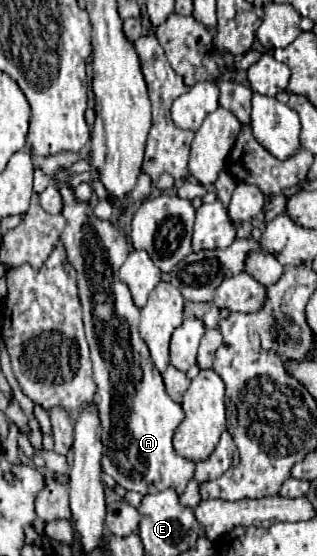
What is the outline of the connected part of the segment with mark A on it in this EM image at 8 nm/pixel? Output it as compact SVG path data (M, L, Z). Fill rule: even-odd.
M60 168L52 180L64 202L62 216L66 218L66 228L62 230L60 244L66 250L68 264L76 270L86 340L92 352L94 382L98 386L98 416L104 444L102 470L126 490L154 494L172 486L182 494L194 476L196 464L174 452L172 436L184 420L184 410L164 390L162 376L154 368L148 346L138 332L140 308L118 276L118 268L126 260L130 246L116 222L98 220L90 204L74 196L68 168Z

